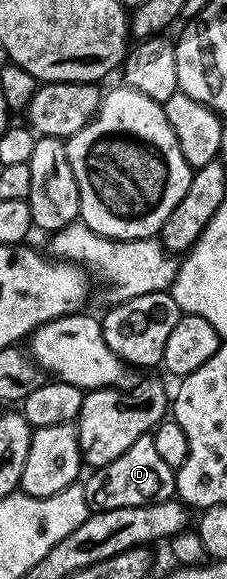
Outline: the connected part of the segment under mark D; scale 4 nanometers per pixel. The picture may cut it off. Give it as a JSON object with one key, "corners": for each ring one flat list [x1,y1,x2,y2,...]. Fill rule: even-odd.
{"corners":[[151,434,140,435,122,457,110,461,105,467,97,467,84,483,84,492,89,508,93,512,112,509,126,509,128,506,154,505,173,498,176,489,174,469,162,461,154,449]]}

